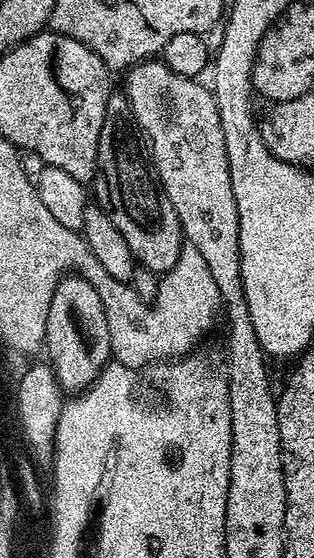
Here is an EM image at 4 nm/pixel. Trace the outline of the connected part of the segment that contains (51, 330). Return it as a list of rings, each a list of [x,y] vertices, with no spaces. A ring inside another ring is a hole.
[[[75,272],[60,279],[54,288],[54,296],[50,296],[44,341],[49,354],[47,357],[56,373],[56,381],[60,383],[61,391],[87,390],[112,358],[106,308],[102,306],[102,296],[96,291],[94,284],[90,284]]]

